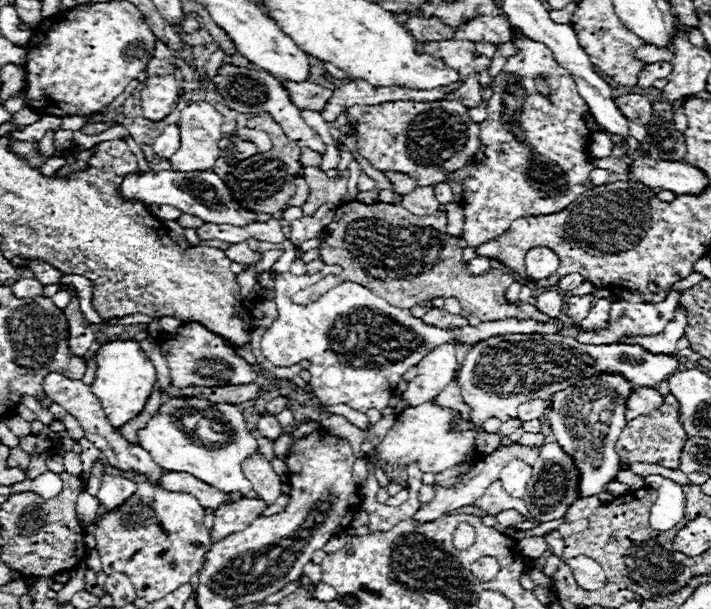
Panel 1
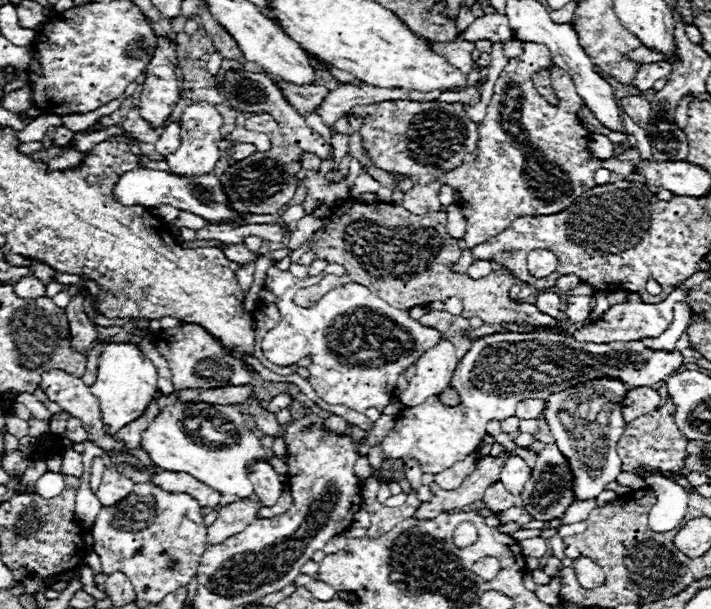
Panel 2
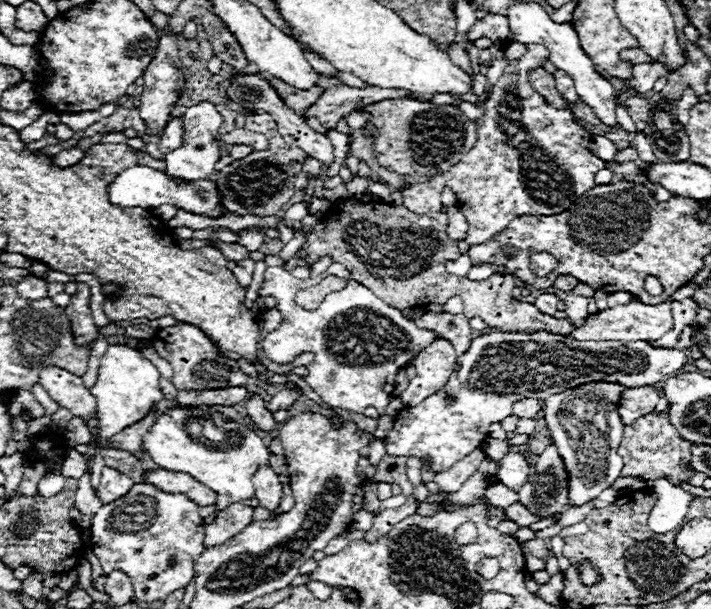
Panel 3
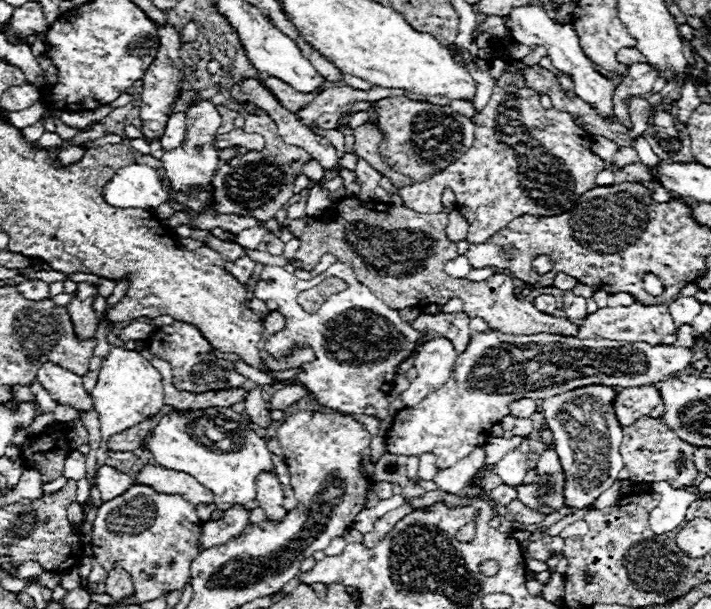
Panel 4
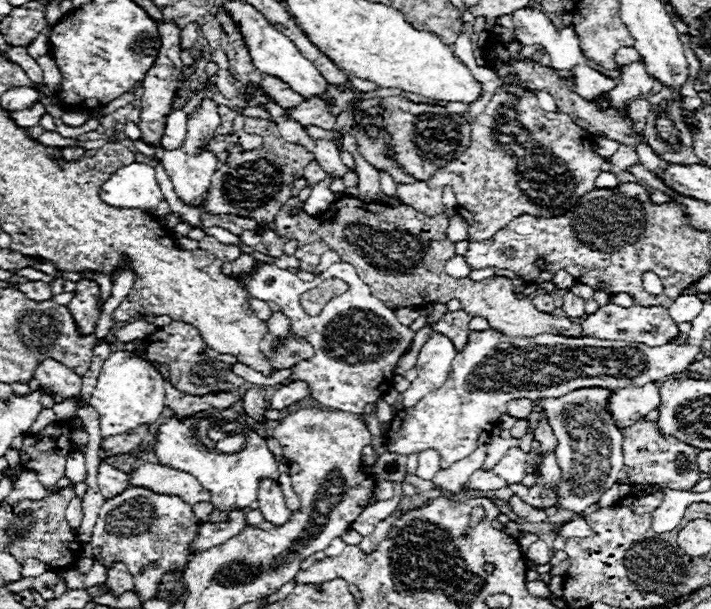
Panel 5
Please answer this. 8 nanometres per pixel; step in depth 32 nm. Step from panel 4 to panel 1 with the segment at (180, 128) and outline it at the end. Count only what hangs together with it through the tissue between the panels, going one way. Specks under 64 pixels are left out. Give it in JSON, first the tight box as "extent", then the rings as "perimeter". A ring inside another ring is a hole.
{"extent":[152,124,180,158],"perimeter":[[[170,124],[164,128],[164,132],[156,138],[156,142],[152,144],[154,152],[162,158],[174,154],[180,148],[180,128],[178,124]]]}

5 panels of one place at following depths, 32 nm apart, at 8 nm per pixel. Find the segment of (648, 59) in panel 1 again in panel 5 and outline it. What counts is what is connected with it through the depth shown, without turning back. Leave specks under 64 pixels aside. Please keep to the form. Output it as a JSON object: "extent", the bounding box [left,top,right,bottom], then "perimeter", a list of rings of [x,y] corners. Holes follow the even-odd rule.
{"extent":[614,46,640,66],"perimeter":[[[624,46],[624,48],[618,48],[618,52],[614,54],[614,62],[618,66],[626,66],[626,64],[632,64],[632,62],[640,62],[640,54],[638,50],[634,50],[632,46]]]}

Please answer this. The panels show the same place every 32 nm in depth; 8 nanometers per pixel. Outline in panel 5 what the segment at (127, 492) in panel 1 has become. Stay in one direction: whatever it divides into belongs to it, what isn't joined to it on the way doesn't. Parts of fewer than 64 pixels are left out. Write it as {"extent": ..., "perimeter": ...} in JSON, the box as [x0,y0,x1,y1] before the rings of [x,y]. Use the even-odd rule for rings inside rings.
{"extent":[98,462,128,498],"perimeter":[[[100,462],[98,486],[100,486],[100,492],[104,498],[114,498],[114,496],[118,496],[118,492],[124,492],[124,488],[128,486],[128,476],[122,470],[118,470],[106,462]]]}

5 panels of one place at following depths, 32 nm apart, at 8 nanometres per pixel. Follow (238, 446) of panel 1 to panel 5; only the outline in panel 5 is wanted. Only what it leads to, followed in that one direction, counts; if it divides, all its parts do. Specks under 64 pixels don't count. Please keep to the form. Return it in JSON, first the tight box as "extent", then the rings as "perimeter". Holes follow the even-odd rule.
{"extent":[154,416,278,512],"perimeter":[[[192,416],[190,420],[176,420],[168,418],[164,424],[160,424],[158,434],[156,434],[156,444],[154,444],[154,454],[160,464],[180,468],[184,472],[190,472],[198,482],[214,496],[214,508],[222,512],[230,510],[242,510],[248,508],[252,502],[258,500],[258,488],[264,478],[278,480],[278,464],[274,454],[266,446],[266,438],[256,434],[252,428],[244,430],[246,436],[246,446],[244,450],[236,454],[220,454],[220,452],[210,452],[204,448],[204,444],[198,440],[194,428],[198,424],[200,416]]]}

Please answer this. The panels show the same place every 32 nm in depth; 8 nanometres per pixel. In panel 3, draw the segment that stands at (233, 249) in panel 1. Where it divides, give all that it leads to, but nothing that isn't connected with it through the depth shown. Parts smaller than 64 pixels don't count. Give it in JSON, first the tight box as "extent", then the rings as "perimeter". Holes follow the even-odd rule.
{"extent":[210,240,248,262],"perimeter":[[[210,240],[210,242],[212,242],[214,248],[218,248],[218,250],[222,252],[222,256],[224,256],[226,260],[238,262],[238,260],[248,258],[248,250],[246,250],[244,246],[240,246],[240,244],[226,244],[226,242],[222,242],[222,240]]]}

